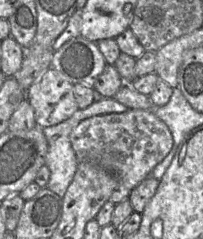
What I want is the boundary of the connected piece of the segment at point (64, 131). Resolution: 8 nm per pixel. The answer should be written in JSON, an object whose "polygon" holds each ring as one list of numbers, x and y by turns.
{"polygon":[[113,98,94,101,84,109,78,109,70,118,53,126,42,128,48,141,45,165,50,169,46,188,63,198,78,167,78,160,70,142,72,130,84,119,92,116,123,113,128,107]]}

